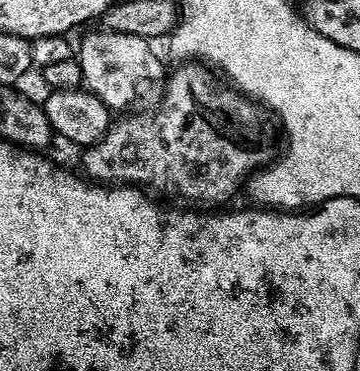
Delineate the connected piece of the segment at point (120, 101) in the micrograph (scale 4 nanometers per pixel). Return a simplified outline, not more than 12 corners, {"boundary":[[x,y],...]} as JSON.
{"boundary":[[88,32],[85,90],[114,113],[164,86],[151,40]]}

